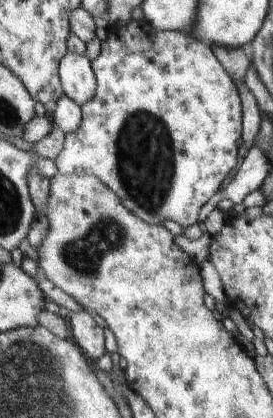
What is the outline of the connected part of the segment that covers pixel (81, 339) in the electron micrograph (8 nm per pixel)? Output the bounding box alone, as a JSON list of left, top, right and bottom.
[68,309,107,363]

